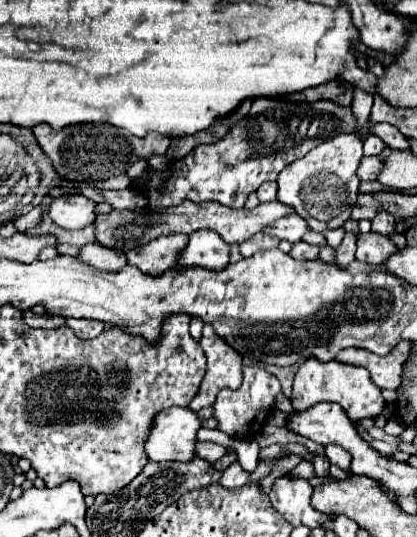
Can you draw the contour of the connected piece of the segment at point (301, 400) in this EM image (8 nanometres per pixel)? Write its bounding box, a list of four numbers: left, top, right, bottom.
[290,359,384,423]

